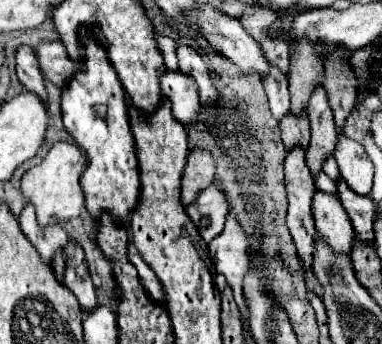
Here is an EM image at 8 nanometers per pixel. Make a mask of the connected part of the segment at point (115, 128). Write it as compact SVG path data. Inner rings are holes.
M82 26L78 30L78 44L82 44L82 60L78 62L78 70L62 88L62 120L64 128L86 158L80 176L84 206L94 220L98 220L98 216L108 210L120 224L128 224L128 214L138 200L140 176L126 112L126 92L122 90L106 50L94 40L90 28Z

